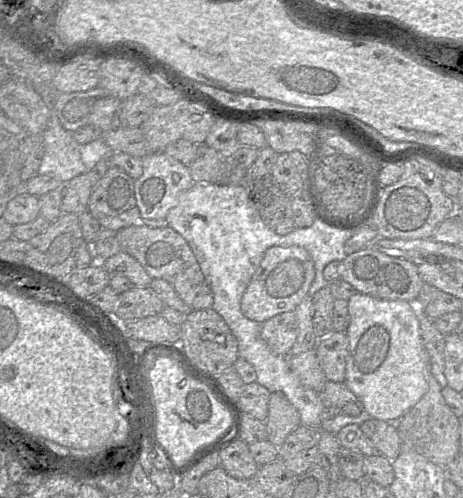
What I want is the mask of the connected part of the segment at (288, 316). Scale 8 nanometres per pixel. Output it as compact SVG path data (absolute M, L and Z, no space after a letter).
M295 311L280 313L262 323L261 337L275 354L279 356L290 355L297 338Z

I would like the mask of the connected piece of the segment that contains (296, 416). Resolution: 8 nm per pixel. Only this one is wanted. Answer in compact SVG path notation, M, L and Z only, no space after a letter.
M273 392L269 400L268 417L265 423L268 429L268 440L279 447L301 424L301 418L298 410L282 392Z

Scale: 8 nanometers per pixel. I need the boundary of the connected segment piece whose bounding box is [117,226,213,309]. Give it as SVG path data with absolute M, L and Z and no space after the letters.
M129 226L117 231L120 249L136 259L152 278L168 281L181 299L192 309L213 305L213 293L188 242L173 228Z

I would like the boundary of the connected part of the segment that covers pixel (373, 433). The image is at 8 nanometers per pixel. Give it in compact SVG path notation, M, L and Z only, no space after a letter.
M370 419L360 429L378 453L393 460L402 450L402 440L395 422Z

